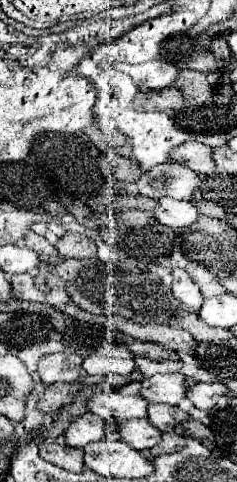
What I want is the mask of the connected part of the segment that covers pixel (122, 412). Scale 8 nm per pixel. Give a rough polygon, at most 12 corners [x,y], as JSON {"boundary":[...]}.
{"boundary":[[96,392],[88,412],[110,424],[146,418],[148,402]]}

